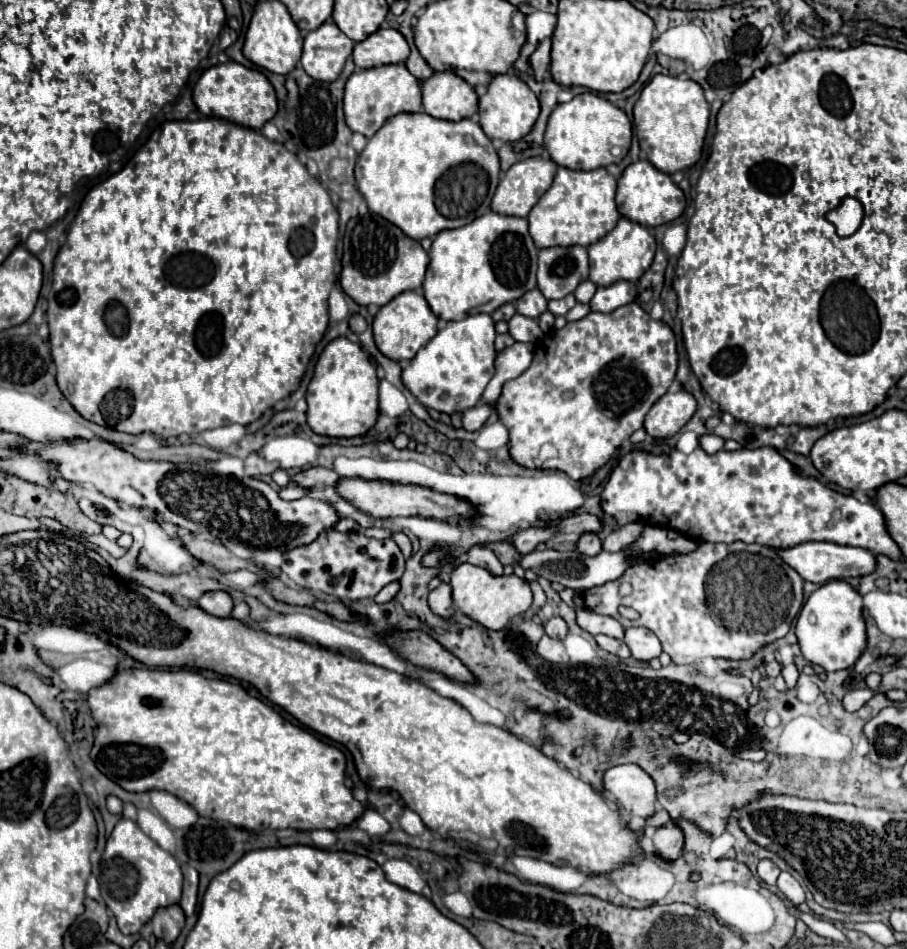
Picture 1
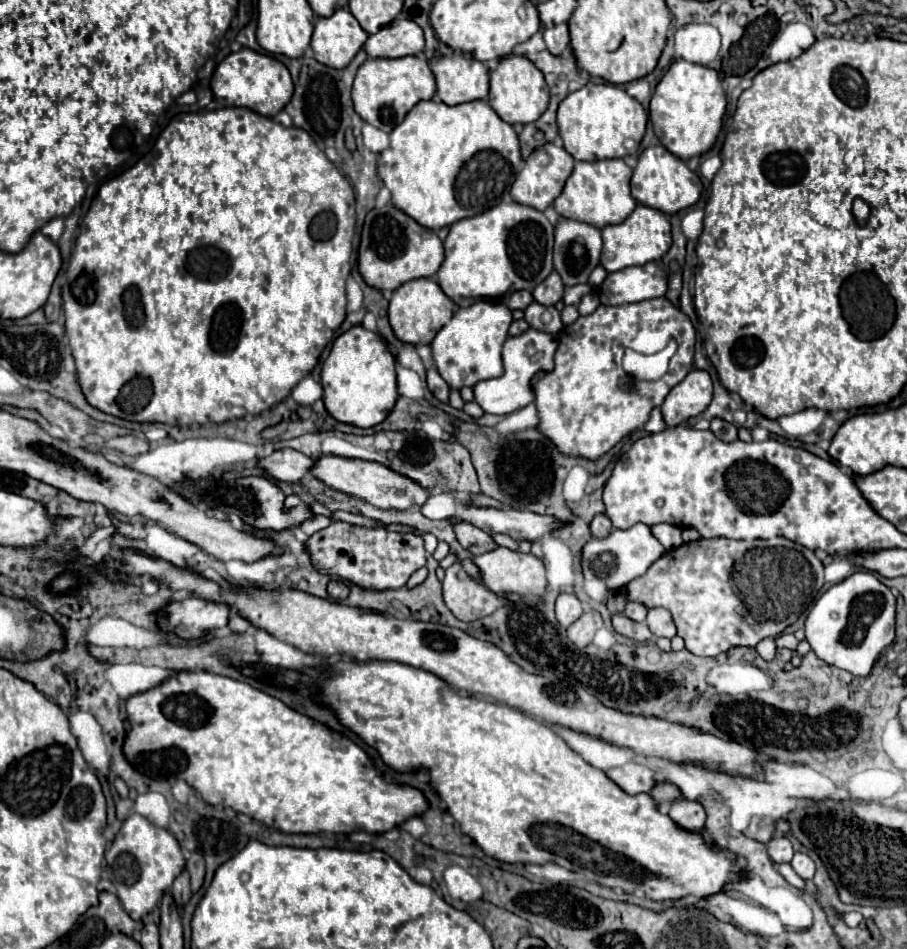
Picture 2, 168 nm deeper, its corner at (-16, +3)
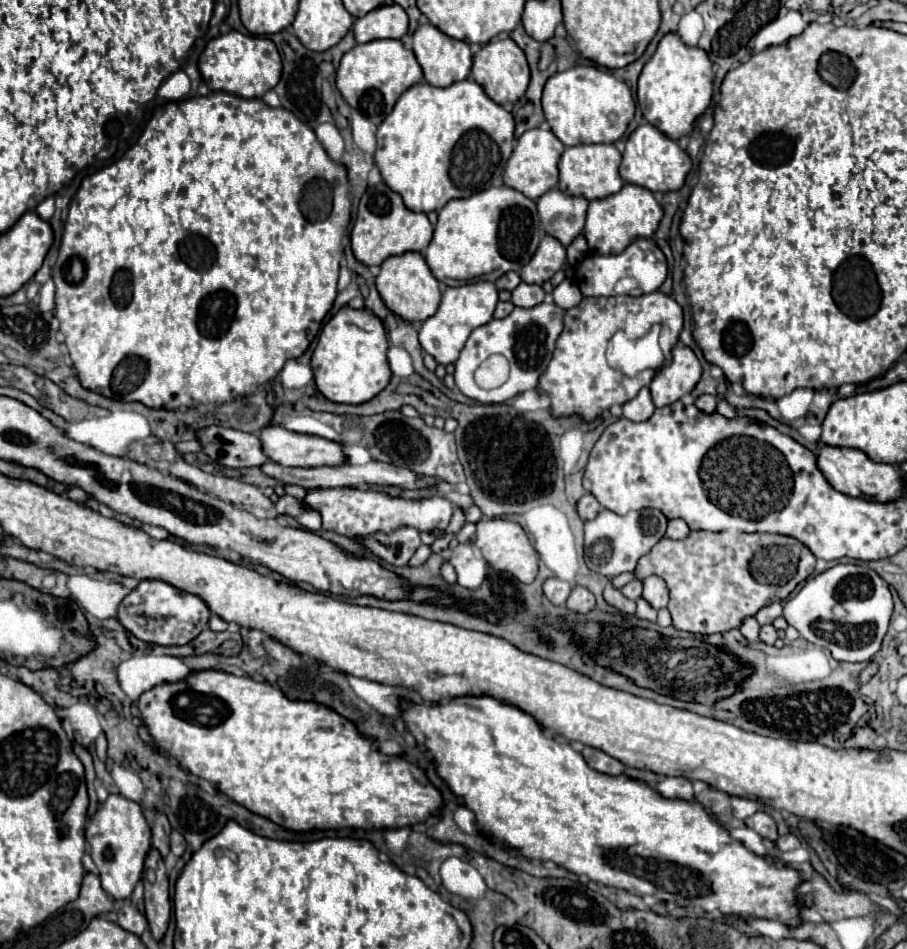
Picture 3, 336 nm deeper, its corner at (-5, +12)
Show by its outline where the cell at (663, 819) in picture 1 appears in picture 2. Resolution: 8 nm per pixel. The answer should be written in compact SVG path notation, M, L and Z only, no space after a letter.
M658 781L658 783L654 785L654 789L650 791L650 795L652 795L654 801L658 801L658 803L672 801L672 799L680 799L680 797L682 797L682 795L680 795L680 789L678 789L674 783L670 783L670 781Z

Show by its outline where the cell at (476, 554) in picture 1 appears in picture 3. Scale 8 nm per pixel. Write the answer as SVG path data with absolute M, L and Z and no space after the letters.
M343 486L343 488L309 490L305 496L305 504L321 512L325 530L333 530L349 538L353 538L355 534L367 536L377 530L393 532L399 526L411 526L411 528L417 528L419 532L425 532L425 530L435 532L435 530L445 530L451 522L451 502L441 496L413 502L403 498L391 498L383 492L359 492Z

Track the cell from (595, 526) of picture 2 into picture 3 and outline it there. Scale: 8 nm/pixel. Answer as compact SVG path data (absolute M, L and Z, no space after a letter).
M585 494L579 502L577 502L577 512L581 516L581 520L593 520L601 510L601 504L597 502L595 496L591 494Z

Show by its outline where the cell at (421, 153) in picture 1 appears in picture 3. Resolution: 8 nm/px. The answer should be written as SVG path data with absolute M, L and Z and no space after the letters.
M463 80L463 82L455 82L447 88L435 88L435 86L429 86L427 82L419 82L415 86L411 86L409 90L403 92L403 96L397 100L393 112L381 122L379 130L377 130L377 150L375 150L375 164L385 180L385 184L391 188L391 190L397 190L397 194L401 194L405 206L409 206L409 210L417 210L417 212L439 212L449 200L453 198L469 198L481 190L487 190L489 186L501 186L503 184L503 170L505 170L505 164L513 152L513 136L515 132L515 120L513 116L499 104L495 104L491 98L485 96L483 88L475 82L475 80Z

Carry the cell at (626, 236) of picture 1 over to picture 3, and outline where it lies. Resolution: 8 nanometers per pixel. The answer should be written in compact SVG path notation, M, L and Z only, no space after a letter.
M625 184L621 192L589 202L587 224L585 224L585 240L593 254L613 254L613 250L625 250L633 238L651 238L663 218L663 210L657 204L655 196L641 186Z

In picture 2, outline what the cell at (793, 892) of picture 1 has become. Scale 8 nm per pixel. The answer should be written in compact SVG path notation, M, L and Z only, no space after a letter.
M794 853L794 859L790 861L790 865L794 867L794 871L802 877L802 879L812 879L814 877L814 861L806 855L806 853Z

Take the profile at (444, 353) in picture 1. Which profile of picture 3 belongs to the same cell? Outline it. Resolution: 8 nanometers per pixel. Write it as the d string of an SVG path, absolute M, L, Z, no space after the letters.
M473 282L473 284L465 284L465 286L457 286L457 288L447 286L443 290L439 310L435 312L435 316L427 318L419 328L421 348L427 354L431 354L437 360L437 364L441 364L441 366L449 366L449 364L457 362L457 354L461 354L469 334L477 326L483 326L485 322L493 320L495 306L499 302L497 294L499 294L499 290L491 282Z

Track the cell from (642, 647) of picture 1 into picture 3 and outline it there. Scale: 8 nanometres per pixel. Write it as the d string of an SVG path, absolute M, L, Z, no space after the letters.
M649 576L643 580L643 598L655 608L655 610L661 610L667 606L667 600L669 600L669 592L667 592L667 586L665 582L659 578L659 576Z

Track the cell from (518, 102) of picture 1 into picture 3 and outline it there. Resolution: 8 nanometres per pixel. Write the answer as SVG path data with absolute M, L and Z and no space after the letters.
M495 38L487 42L475 56L473 56L473 70L471 78L485 90L485 94L497 104L517 104L529 86L529 64L525 60L523 50L511 38Z

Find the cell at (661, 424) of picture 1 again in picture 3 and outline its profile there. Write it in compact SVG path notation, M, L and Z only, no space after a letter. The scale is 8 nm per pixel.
M677 344L673 348L673 362L661 368L649 384L653 404L657 408L681 400L697 386L701 378L701 364L691 348Z

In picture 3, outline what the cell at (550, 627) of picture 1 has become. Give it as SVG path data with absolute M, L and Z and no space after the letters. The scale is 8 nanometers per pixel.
M547 578L543 582L543 592L549 598L549 602L553 602L553 606L563 606L565 600L569 598L571 590L573 590L573 586L559 578Z

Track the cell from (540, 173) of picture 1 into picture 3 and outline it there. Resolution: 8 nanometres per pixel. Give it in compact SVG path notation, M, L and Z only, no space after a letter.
M541 128L527 130L517 140L517 146L505 166L505 174L503 174L505 186L509 186L513 190L521 190L521 194L525 194L527 198L533 198L533 200L537 200L541 194L557 188L557 180L559 180L557 162L559 162L559 156L563 154L563 150L565 150L565 146L557 140L557 136L551 130L541 130Z

